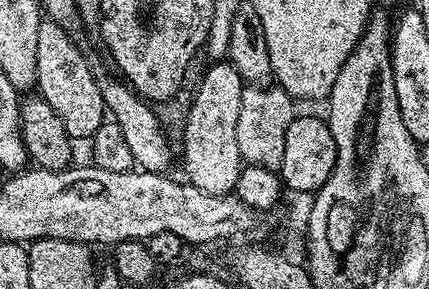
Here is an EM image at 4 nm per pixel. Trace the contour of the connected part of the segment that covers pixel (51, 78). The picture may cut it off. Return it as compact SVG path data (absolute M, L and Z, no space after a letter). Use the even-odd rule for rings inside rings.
M41 22L38 29L38 73L36 87L38 93L46 101L50 101L50 109L58 113L66 133L74 141L91 140L92 135L106 121L106 110L99 92L97 76L92 76L88 63L82 52L76 48L69 32L57 23Z

